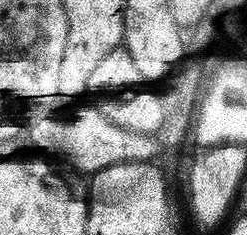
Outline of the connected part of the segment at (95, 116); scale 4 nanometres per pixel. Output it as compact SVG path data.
M86 104L80 109L71 109L68 113L44 112L39 115L44 117L36 116L30 122L32 147L40 149L43 152L40 154L56 162L68 161L77 172L87 173L86 175L94 175L105 167L124 165L130 161L154 162L157 142L152 134L117 127L117 123L105 119L105 115L94 104Z

